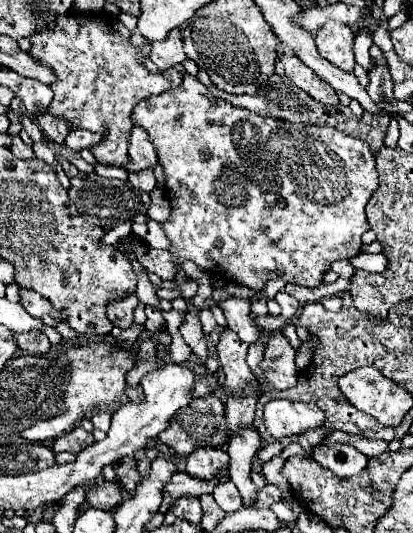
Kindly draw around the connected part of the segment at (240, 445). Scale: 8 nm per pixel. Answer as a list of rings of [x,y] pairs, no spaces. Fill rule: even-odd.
[[[256,426],[238,428],[238,436],[232,436],[228,442],[228,456],[230,456],[230,480],[236,484],[244,498],[244,506],[252,508],[256,500],[258,488],[250,480],[250,462],[260,450],[262,440]]]

